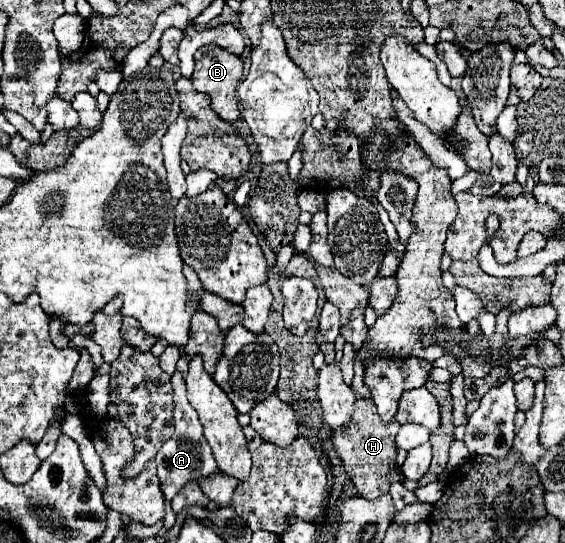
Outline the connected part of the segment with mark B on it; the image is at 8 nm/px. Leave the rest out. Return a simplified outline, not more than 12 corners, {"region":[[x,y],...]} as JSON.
{"region":[[219,45],[195,53],[193,87],[213,111],[239,117],[243,59]]}

